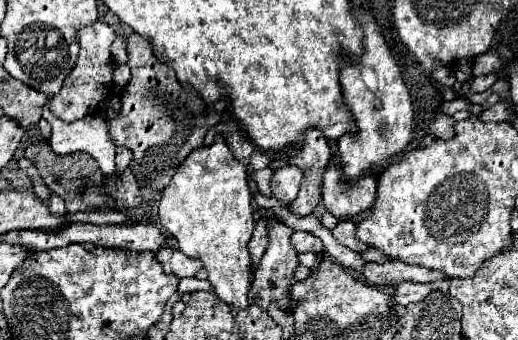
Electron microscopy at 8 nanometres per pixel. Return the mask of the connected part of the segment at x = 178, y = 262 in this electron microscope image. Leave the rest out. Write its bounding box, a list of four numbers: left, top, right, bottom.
[155,245,201,277]

